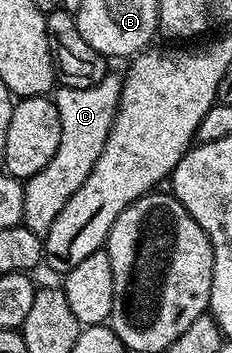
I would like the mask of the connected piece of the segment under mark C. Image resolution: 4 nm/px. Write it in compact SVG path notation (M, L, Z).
M108 74L97 86L87 88L58 87L53 99L57 106L58 113L61 114L61 138L59 139L57 151L53 154L53 159L45 166L44 170L39 170L37 174L31 175L23 184L25 194L25 210L23 211L24 227L32 230L38 236L45 236L53 220L57 218L61 207L65 206L69 198L73 196L84 184L85 178L92 172L97 158L104 149L104 144L108 138L112 122L115 120L116 110L119 106L120 90L122 79L115 74Z

